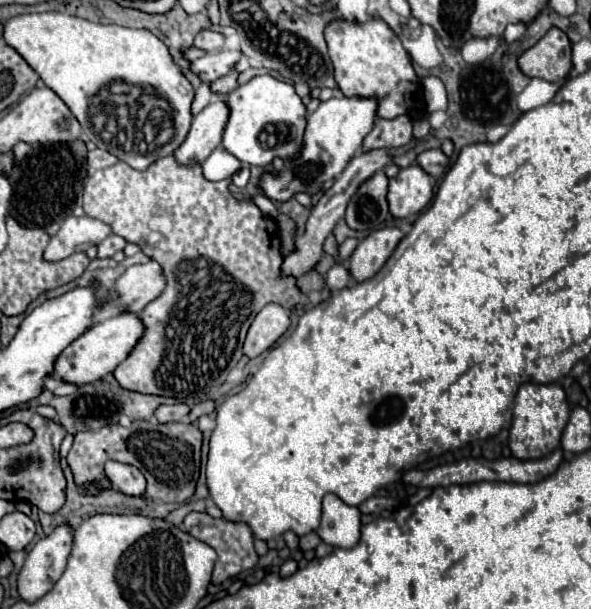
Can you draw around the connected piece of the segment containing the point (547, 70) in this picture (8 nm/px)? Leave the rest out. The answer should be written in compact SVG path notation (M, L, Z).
M551 28L531 50L519 58L519 68L529 78L557 82L571 74L571 42L565 32Z

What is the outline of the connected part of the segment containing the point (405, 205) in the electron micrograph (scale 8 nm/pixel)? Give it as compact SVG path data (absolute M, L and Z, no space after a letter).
M417 164L399 170L399 174L389 180L387 202L393 218L407 218L421 212L431 202L431 198L431 178Z

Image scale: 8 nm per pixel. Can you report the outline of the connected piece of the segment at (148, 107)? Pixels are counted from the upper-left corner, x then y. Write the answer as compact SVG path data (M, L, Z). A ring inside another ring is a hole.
M61 12L13 16L7 22L3 22L3 28L5 42L11 48L15 48L23 56L23 60L41 76L45 86L49 86L71 108L71 112L75 112L75 118L79 120L83 132L89 134L89 140L95 142L97 148L115 154L119 160L125 160L131 168L143 170L159 156L173 154L175 148L179 148L179 144L185 140L191 126L189 106L193 100L193 86L169 56L167 46L149 30L135 30L115 24L95 24ZM117 82L127 84L125 116L119 116L115 112L117 92L113 90L113 84Z

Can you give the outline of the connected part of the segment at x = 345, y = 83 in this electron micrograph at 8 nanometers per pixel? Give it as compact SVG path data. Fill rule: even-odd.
M379 18L365 24L349 24L345 20L331 22L325 28L325 40L329 46L329 56L335 66L335 80L343 96L375 98L377 116L393 120L401 114L423 112L421 84L413 70L413 62L405 52L399 36Z

